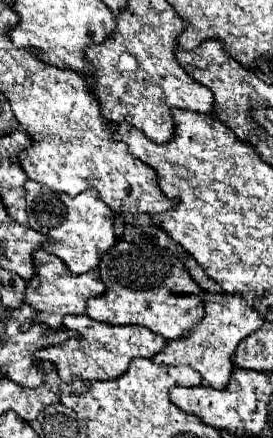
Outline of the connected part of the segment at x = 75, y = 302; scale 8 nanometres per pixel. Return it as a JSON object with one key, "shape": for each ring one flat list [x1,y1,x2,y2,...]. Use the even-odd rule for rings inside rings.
{"shape":[[39,249,35,253,37,261,37,277,27,283,27,305,39,311,37,319,29,319,23,323,23,327,31,327,33,323,45,323,51,327,51,333,63,327,63,317,65,315,83,315,87,311,87,301,93,297,99,297,105,293,105,283,101,281,99,269,93,269,83,275,73,275,69,267,55,255,47,253,45,249]]}

